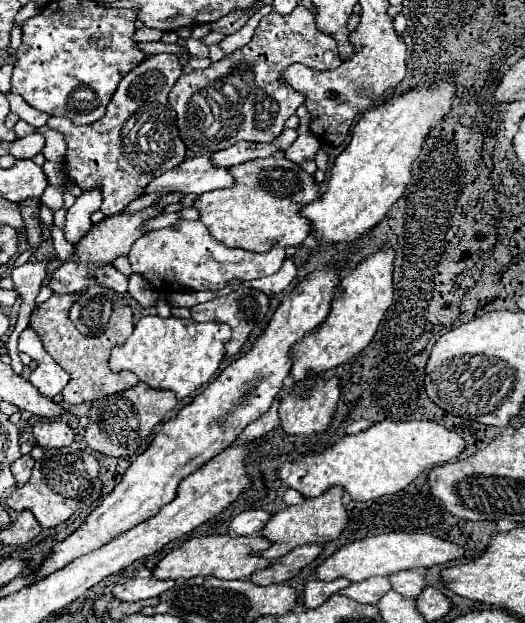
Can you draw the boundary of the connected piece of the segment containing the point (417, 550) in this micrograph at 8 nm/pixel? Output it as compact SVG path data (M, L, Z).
M385 533L377 537L367 537L361 541L353 541L343 545L335 555L331 555L327 561L323 561L317 567L317 579L321 581L335 581L339 577L345 577L349 581L365 581L369 577L377 575L391 575L403 569L419 569L419 567L433 567L433 565L443 565L449 561L455 561L465 555L465 549L439 539L435 535L423 535L423 533Z

